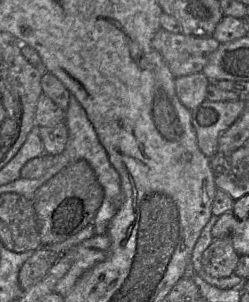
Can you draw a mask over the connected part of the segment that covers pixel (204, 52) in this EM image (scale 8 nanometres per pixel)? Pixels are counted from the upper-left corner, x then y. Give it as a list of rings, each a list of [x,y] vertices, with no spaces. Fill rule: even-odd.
[[[160,28],[152,39],[152,45],[176,78],[202,72],[220,43],[212,36],[171,33]]]

